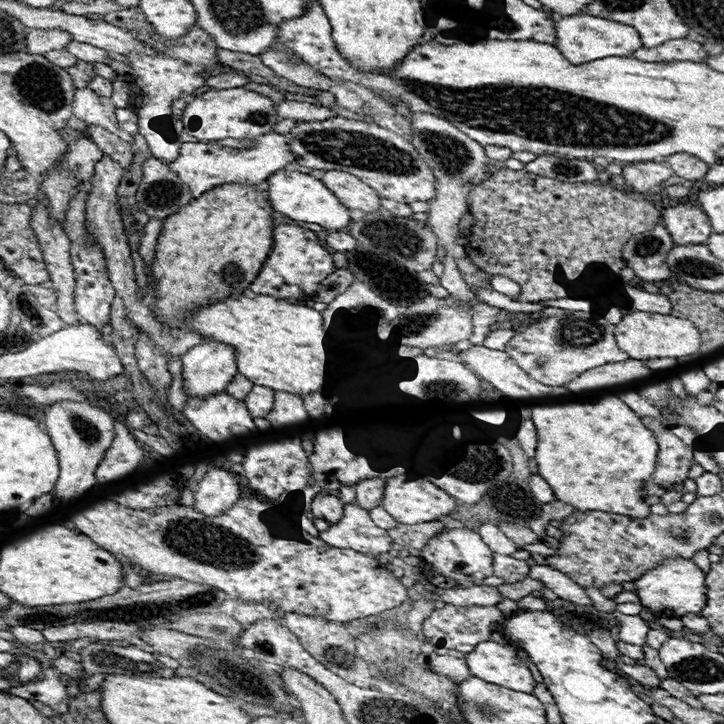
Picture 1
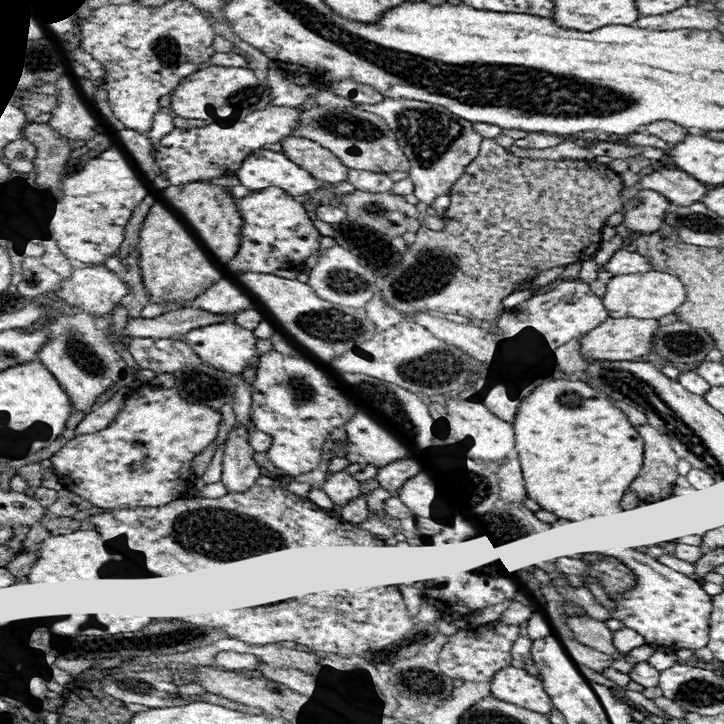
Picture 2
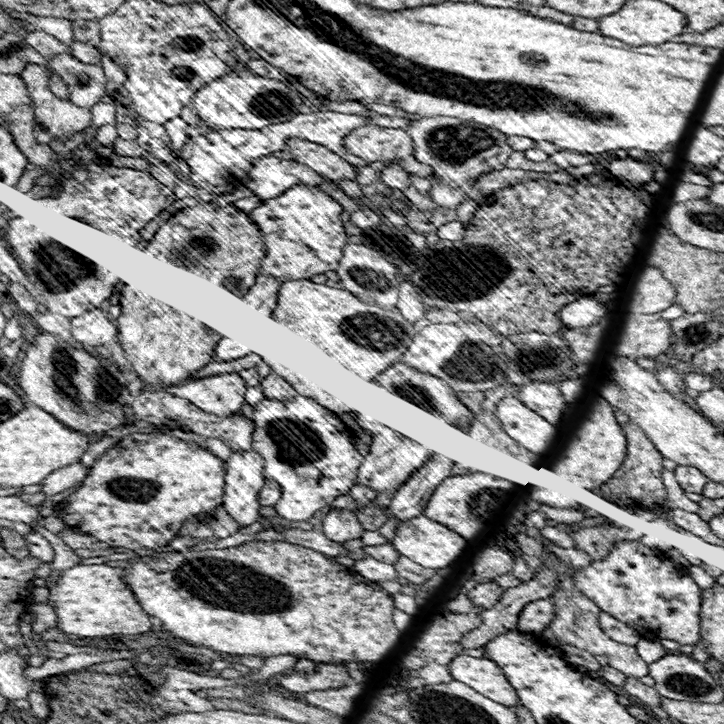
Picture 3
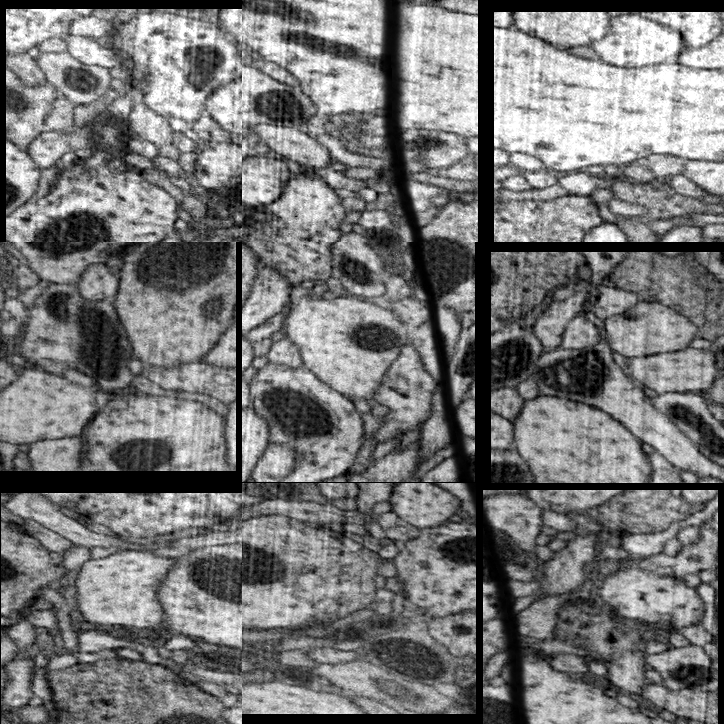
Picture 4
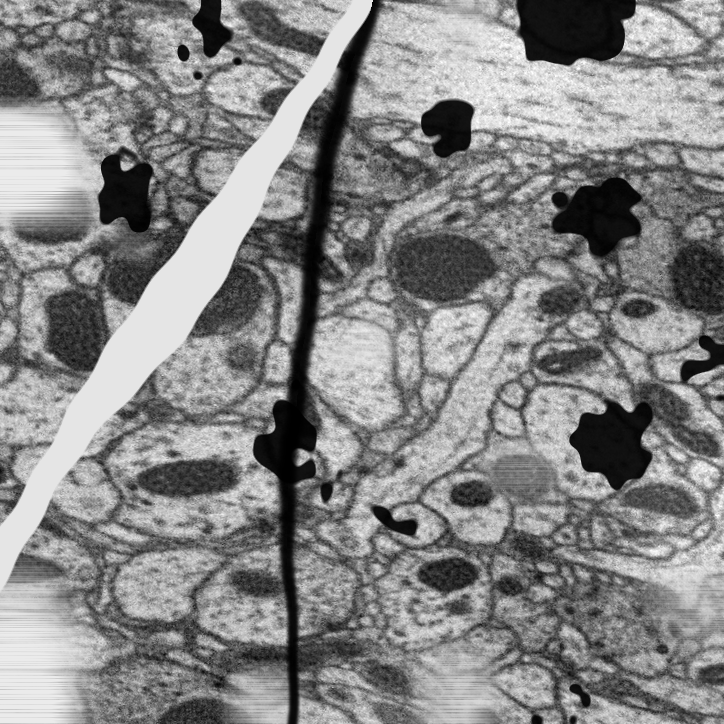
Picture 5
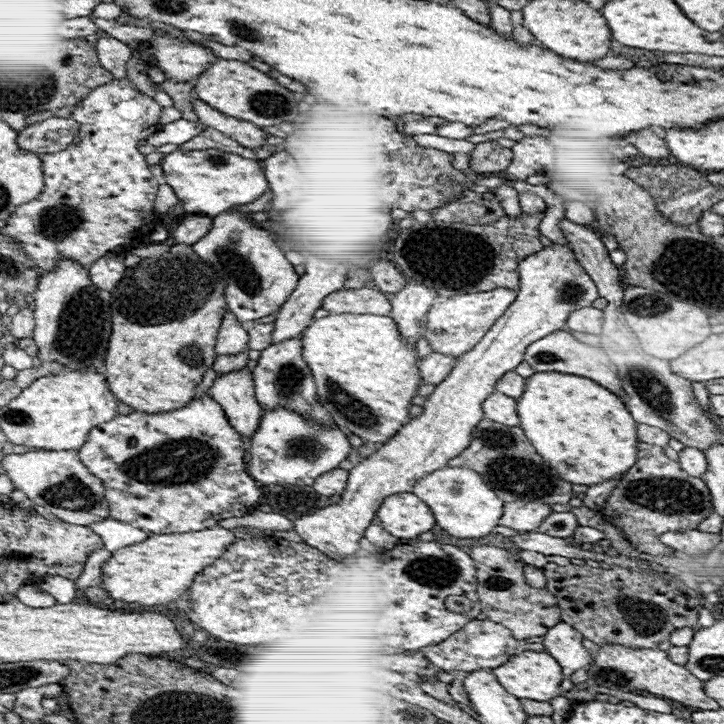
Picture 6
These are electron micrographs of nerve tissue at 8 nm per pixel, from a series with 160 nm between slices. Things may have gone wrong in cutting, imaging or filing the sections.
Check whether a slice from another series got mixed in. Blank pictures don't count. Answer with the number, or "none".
none

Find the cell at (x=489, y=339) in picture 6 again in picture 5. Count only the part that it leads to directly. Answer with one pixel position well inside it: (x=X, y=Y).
(x=461, y=429)

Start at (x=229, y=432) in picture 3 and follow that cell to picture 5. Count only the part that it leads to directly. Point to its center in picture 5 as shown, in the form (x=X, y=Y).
(x=263, y=402)

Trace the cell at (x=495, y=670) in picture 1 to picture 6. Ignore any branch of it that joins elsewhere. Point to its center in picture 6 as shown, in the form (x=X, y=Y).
(x=529, y=675)

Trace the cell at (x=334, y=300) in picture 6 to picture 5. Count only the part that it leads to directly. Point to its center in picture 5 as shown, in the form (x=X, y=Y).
(x=383, y=314)

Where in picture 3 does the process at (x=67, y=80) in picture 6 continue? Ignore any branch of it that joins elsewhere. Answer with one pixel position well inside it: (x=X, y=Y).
(x=5, y=94)

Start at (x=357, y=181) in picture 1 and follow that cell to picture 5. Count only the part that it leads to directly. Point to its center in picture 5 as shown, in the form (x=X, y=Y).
(x=307, y=155)

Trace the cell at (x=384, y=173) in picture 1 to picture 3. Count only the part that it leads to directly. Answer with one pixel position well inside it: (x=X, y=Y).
(x=373, y=143)

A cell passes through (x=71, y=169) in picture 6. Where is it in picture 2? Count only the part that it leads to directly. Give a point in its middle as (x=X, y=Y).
(x=90, y=220)

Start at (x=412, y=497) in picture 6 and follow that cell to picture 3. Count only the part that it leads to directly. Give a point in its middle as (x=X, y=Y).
(x=423, y=539)

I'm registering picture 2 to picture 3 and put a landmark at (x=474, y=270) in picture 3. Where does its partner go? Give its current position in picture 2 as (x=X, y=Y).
(x=445, y=259)

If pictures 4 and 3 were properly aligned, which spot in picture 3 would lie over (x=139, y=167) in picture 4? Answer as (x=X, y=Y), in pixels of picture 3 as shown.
(x=132, y=157)

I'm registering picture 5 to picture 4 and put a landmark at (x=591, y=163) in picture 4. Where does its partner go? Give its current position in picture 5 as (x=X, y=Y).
(x=592, y=154)

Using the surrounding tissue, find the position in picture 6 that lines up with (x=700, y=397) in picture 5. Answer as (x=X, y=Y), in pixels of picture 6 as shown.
(x=701, y=394)

